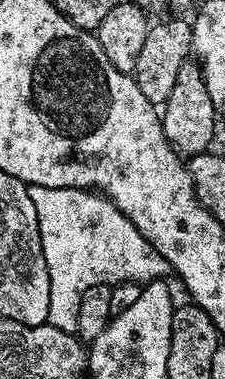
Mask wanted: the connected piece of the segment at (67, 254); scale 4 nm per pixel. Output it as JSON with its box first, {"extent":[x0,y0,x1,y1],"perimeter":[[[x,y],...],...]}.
{"extent":[28,186,170,333],"perimeter":[[[42,186],[29,187],[28,193],[34,202],[34,210],[38,214],[38,226],[42,238],[42,254],[46,258],[46,270],[50,274],[50,310],[48,323],[58,330],[75,333],[78,306],[82,294],[90,290],[90,286],[107,284],[128,284],[131,280],[147,282],[159,280],[169,275],[170,269],[166,258],[142,238],[142,234],[103,194],[83,188],[43,188]]]}

